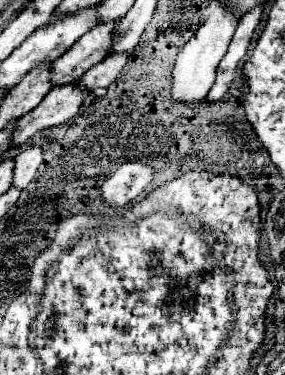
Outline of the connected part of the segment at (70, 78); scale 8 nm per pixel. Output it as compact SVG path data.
M116 20L94 26L90 34L84 34L58 62L52 64L52 82L56 86L80 80L94 64L110 56L110 38L114 38Z

